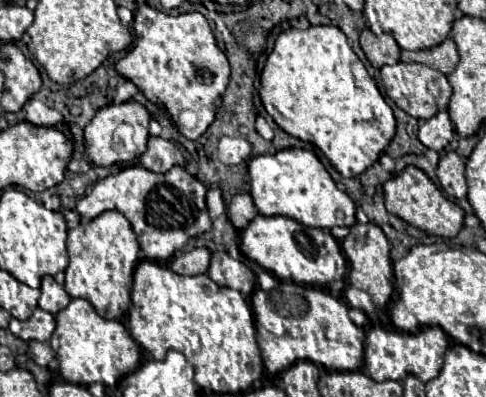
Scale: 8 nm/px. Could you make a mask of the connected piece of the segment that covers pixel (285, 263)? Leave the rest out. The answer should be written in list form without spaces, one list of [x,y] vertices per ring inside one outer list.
[[[257,215],[251,225],[241,231],[241,251],[245,257],[257,261],[281,281],[329,287],[333,281],[343,279],[347,273],[347,261],[337,239],[327,229],[307,227],[291,217]]]

